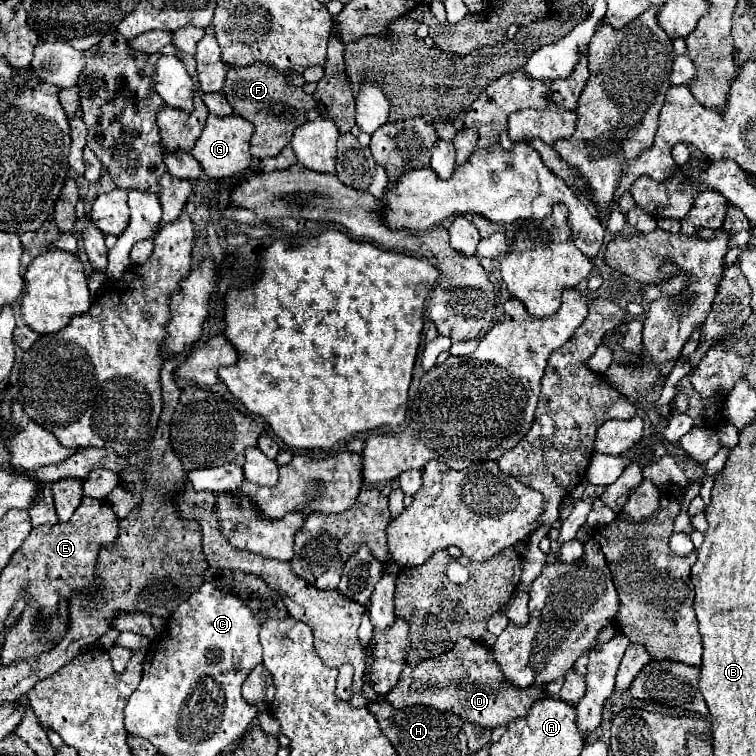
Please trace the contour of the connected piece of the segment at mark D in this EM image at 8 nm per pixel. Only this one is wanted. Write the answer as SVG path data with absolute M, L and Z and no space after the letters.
M460 638L450 652L438 658L418 662L416 666L406 664L398 684L384 698L394 708L426 704L436 710L440 708L456 712L462 720L480 724L482 728L496 728L512 720L524 718L528 714L528 708L532 708L534 700L548 698L542 688L512 688L508 684L502 684L500 676L500 668L496 666L492 650L488 646L470 638Z

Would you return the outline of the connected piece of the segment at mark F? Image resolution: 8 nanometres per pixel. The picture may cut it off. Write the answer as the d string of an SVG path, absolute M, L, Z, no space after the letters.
M252 64L248 68L230 68L226 74L226 84L222 88L226 100L234 112L254 124L254 134L250 140L250 152L254 158L278 156L280 150L290 142L292 130L306 122L306 110L314 108L312 96L302 92L302 88L290 86L276 68L268 64Z

